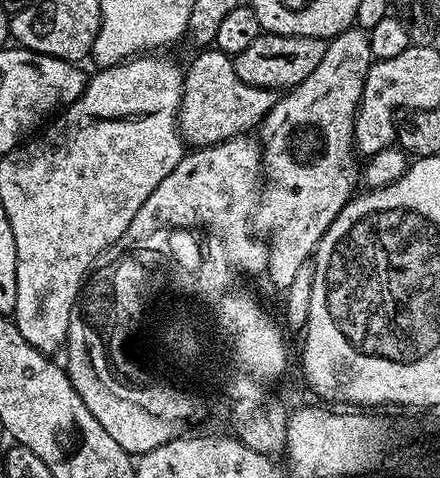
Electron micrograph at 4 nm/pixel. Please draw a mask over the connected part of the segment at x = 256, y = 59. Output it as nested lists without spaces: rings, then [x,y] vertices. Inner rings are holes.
[[[261,33],[258,41],[253,41],[249,47],[242,49],[242,53],[235,55],[232,64],[238,77],[242,77],[242,81],[246,81],[246,85],[265,87],[280,93],[306,81],[306,77],[310,77],[310,73],[314,73],[314,69],[318,69],[322,57],[326,57],[328,44],[329,40],[319,35]]]

